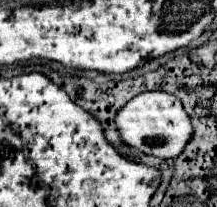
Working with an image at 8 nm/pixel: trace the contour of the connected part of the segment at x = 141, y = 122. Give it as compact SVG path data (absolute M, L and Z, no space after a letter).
M147 91L147 93L137 95L117 113L115 123L117 123L117 131L119 131L121 139L127 145L137 147L139 151L143 151L147 155L161 157L161 159L179 157L181 151L185 149L185 145L193 137L191 117L183 109L183 103L175 95L165 93L165 91Z

